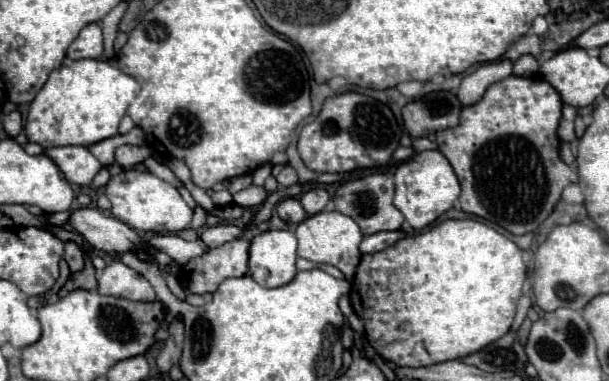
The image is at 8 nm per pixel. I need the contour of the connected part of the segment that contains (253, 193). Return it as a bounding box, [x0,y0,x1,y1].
[233,185,267,209]

